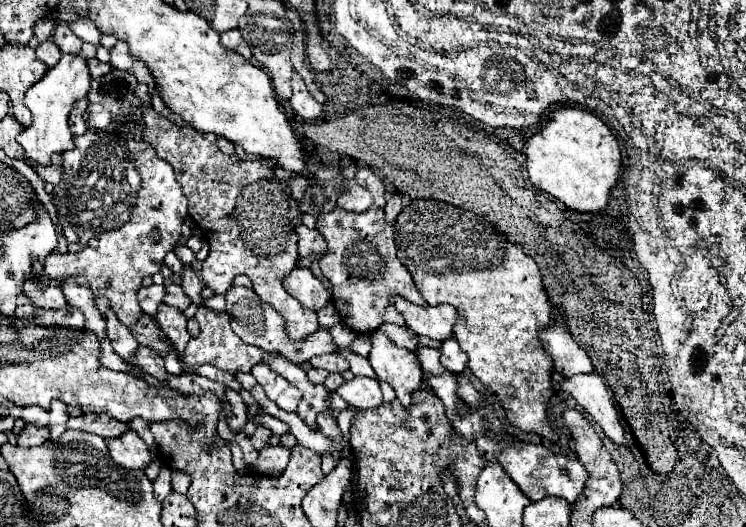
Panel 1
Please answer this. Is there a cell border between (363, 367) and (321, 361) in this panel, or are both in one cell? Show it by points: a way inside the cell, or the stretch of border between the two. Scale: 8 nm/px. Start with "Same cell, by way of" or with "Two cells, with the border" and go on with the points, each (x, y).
Two cells, with the border (337, 352), (340, 352), (340, 355), (343, 355), (348, 360), (349, 369)

